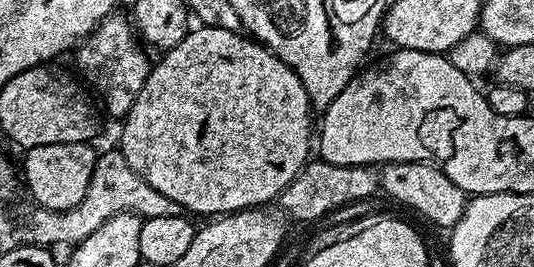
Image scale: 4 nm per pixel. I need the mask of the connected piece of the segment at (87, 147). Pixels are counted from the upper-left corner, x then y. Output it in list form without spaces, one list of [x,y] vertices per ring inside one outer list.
[[[80,143],[80,144],[57,144],[57,145],[41,145],[35,146],[34,148],[28,149],[24,153],[25,155],[25,172],[23,168],[23,184],[29,187],[29,192],[33,195],[33,204],[39,208],[46,208],[47,210],[51,210],[52,212],[66,212],[67,210],[71,210],[75,206],[79,206],[83,202],[83,194],[87,194],[87,182],[91,182],[91,174],[95,170],[95,166],[97,165],[97,158],[99,155],[98,149],[93,149],[94,145],[92,143]]]

